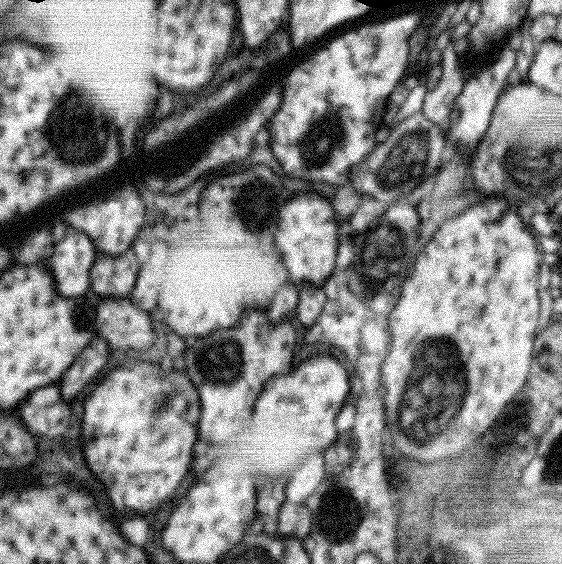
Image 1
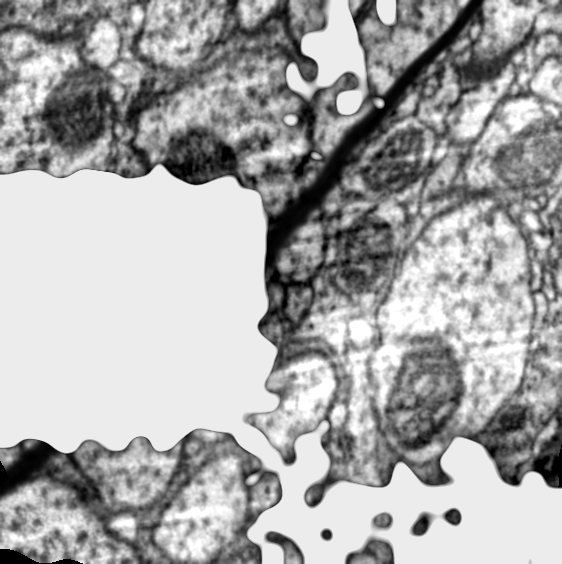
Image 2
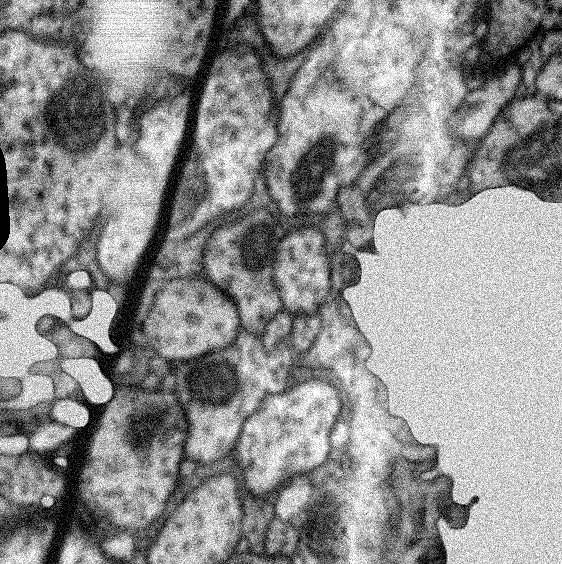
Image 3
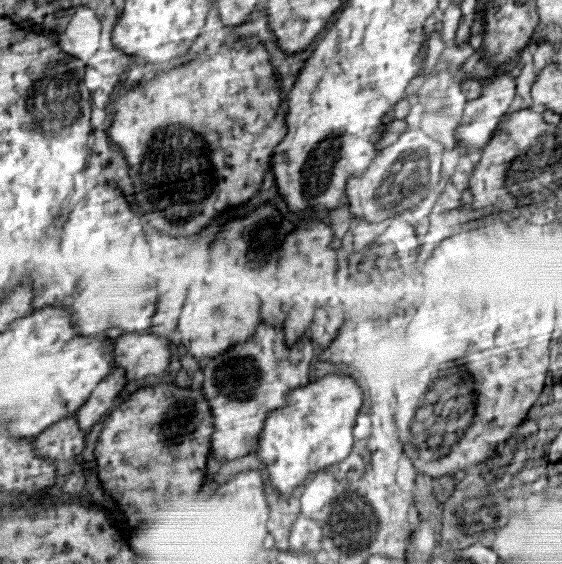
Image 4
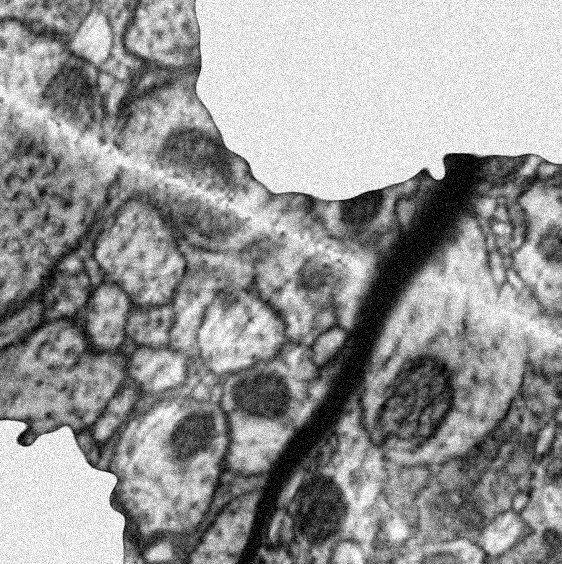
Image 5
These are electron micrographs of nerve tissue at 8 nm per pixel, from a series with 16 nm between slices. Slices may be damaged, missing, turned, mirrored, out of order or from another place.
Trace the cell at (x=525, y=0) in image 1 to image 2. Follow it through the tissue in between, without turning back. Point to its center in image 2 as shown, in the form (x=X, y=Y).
(x=506, y=27)

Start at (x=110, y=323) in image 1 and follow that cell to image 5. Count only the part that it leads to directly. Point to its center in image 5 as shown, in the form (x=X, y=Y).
(x=158, y=371)

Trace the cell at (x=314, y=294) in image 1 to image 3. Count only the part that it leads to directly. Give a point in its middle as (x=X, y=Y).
(x=307, y=327)

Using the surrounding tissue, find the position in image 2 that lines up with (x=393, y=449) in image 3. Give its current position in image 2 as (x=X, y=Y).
(x=396, y=452)

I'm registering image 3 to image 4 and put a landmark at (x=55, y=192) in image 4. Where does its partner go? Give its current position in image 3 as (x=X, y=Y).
(x=85, y=209)

